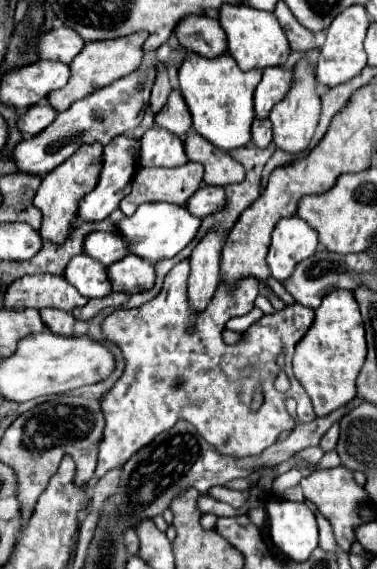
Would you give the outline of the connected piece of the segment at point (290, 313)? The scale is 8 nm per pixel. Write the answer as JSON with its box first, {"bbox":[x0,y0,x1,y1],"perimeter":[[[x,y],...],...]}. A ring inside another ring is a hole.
{"bbox":[96,259,316,477],"perimeter":[[[182,259],[180,263],[172,267],[172,271],[168,271],[160,293],[152,301],[136,309],[116,309],[110,315],[106,315],[100,325],[104,337],[122,349],[126,369],[122,377],[100,397],[100,409],[104,413],[106,427],[100,439],[100,447],[98,447],[96,477],[102,477],[106,471],[124,465],[132,457],[132,453],[148,445],[162,431],[168,431],[170,427],[174,427],[178,419],[186,419],[192,423],[198,429],[198,433],[216,451],[224,455],[243,458],[260,455],[266,447],[276,443],[282,431],[294,427],[296,419],[286,411],[286,399],[292,397],[298,401],[298,409],[296,409],[298,421],[306,423],[316,417],[316,413],[312,411],[312,401],[308,399],[308,393],[304,391],[302,383],[292,373],[294,345],[308,331],[314,319],[314,311],[298,303],[286,305],[284,309],[274,311],[272,315],[264,315],[262,319],[252,323],[242,333],[236,345],[226,345],[222,341],[222,331],[224,331],[226,321],[230,317],[244,315],[252,309],[254,299],[260,293],[260,283],[252,277],[246,277],[240,283],[220,283],[208,307],[204,311],[192,311],[188,303],[188,275],[190,275],[190,259]],[[282,349],[284,349],[284,371],[292,383],[288,393],[280,393],[274,387],[276,375],[280,371],[280,363],[274,357],[278,357]],[[258,387],[264,389],[264,403],[260,405],[258,411],[252,411],[250,405],[252,405],[254,391]]]}

